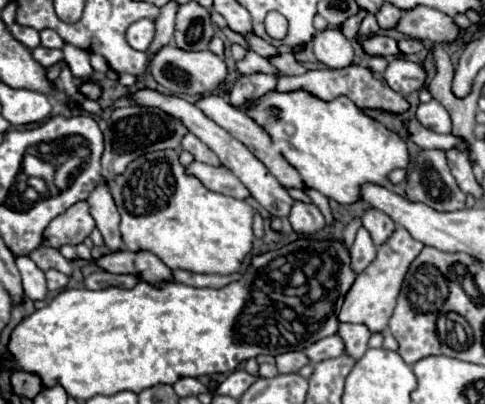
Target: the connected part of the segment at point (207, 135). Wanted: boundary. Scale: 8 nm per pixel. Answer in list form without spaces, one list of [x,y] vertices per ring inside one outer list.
[[[148,87],[130,93],[128,99],[132,99],[138,107],[158,107],[158,109],[162,109],[164,113],[168,113],[170,117],[176,117],[178,121],[182,121],[184,127],[186,127],[190,133],[194,133],[200,141],[204,141],[204,143],[218,155],[220,163],[222,163],[224,167],[228,167],[228,169],[248,187],[248,191],[252,193],[252,197],[254,197],[270,215],[286,217],[286,215],[290,213],[290,207],[292,207],[294,199],[286,193],[286,189],[278,183],[278,179],[276,179],[274,175],[270,175],[270,171],[268,171],[238,139],[234,139],[228,131],[224,131],[224,129],[218,127],[212,119],[208,119],[196,105],[192,105],[192,103],[188,103],[188,101],[176,97],[176,95],[164,95],[164,93],[156,91],[156,89],[148,89]]]

